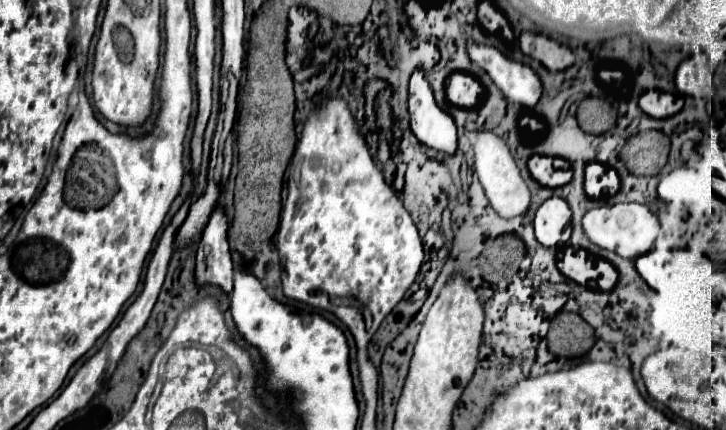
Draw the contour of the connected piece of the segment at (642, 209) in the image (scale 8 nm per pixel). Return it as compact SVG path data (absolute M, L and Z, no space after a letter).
M616 203L612 207L604 205L598 209L592 209L584 215L582 225L590 241L598 243L600 247L608 247L610 251L628 251L628 259L636 259L652 251L660 235L658 217L646 205L640 205L640 203Z

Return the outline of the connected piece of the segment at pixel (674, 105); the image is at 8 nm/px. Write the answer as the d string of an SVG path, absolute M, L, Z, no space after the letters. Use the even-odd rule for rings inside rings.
M646 91L640 99L640 109L654 117L654 119L666 119L682 111L684 97L678 93L664 93L664 91Z

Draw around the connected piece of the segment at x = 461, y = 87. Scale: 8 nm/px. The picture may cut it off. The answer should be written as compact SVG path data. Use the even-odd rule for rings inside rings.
M454 71L446 79L446 97L456 107L474 109L474 107L478 107L482 103L484 87L480 85L480 81L474 75Z

